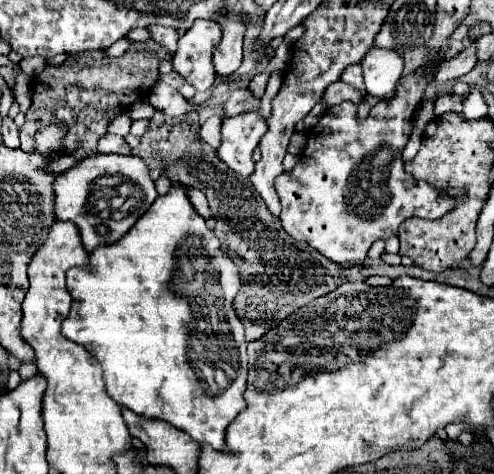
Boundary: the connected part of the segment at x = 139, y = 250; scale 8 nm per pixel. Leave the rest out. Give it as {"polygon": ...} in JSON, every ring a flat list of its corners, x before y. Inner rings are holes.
{"polygon":[[172,184,170,192,166,196,156,198,154,204,146,210,146,214,142,214,142,218,138,218,138,222,130,228,130,234,126,234,126,238,120,238,118,242,114,242,114,246,98,246,98,250,90,252,86,268,80,268,78,272,66,272,66,288,72,296,72,310,70,310,68,318,62,322,62,336,84,346,102,364,108,394,112,400,116,400,118,406,130,408,132,412,136,412,142,418,164,420,164,422,172,424,174,428,190,434,196,442,210,444,214,450,226,450,224,432,226,432,228,424,246,406,244,396,242,396,246,390,246,372,248,372,246,340,244,340,244,326,240,324,238,314,234,310,234,296,238,294,240,284,242,282,240,282,236,264,230,260,230,256,226,256,222,252,220,240,206,226,204,218,200,214,196,214,196,210,192,208,192,204,186,196,186,188,182,188,180,184]]}

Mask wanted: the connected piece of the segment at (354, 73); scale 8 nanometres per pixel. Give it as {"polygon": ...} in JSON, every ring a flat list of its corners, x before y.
{"polygon":[[360,64,348,66,344,70,344,74,342,74,342,80,348,82,348,84,352,84,352,86,356,86,356,88,362,88,364,82,362,82,362,68,360,68]]}

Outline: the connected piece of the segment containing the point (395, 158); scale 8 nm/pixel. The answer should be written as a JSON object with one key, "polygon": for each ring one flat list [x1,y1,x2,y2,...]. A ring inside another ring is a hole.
{"polygon":[[430,56,420,68,416,68,408,76,402,76,398,80,398,86,394,88,394,94,390,98,378,100,362,124,356,118,358,104,354,102,330,106,320,116,318,124,308,132,308,144,302,152,302,158,292,170,282,172,276,178,276,192,282,204,280,222,288,236,308,242,324,258,336,264,358,264,366,260,366,254,376,240,388,240,390,236,394,236,404,220,414,216,436,220,454,210,454,200,450,196,440,194,436,188,428,186,428,182,414,180,410,174,404,172,402,162,402,150,412,134,412,116,428,86,428,82,422,82,418,74,426,74,426,66,428,70,434,70,438,62,438,56]]}

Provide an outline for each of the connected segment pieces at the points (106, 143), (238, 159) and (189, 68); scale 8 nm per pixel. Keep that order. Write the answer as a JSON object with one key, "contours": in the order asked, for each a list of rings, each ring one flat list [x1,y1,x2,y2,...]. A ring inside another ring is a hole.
{"contours":[[[104,134,98,140,98,152,102,154,130,154,130,146,126,144,126,140,122,136,114,136,114,134]],[[244,112,222,122,222,144,218,158,236,174,250,176,254,172,254,148,266,134,266,122,258,112]],[[196,20,194,26,178,40,172,66,198,92,206,92,216,80,216,72,212,66,212,52,220,42,220,38,222,30,218,22]]]}

